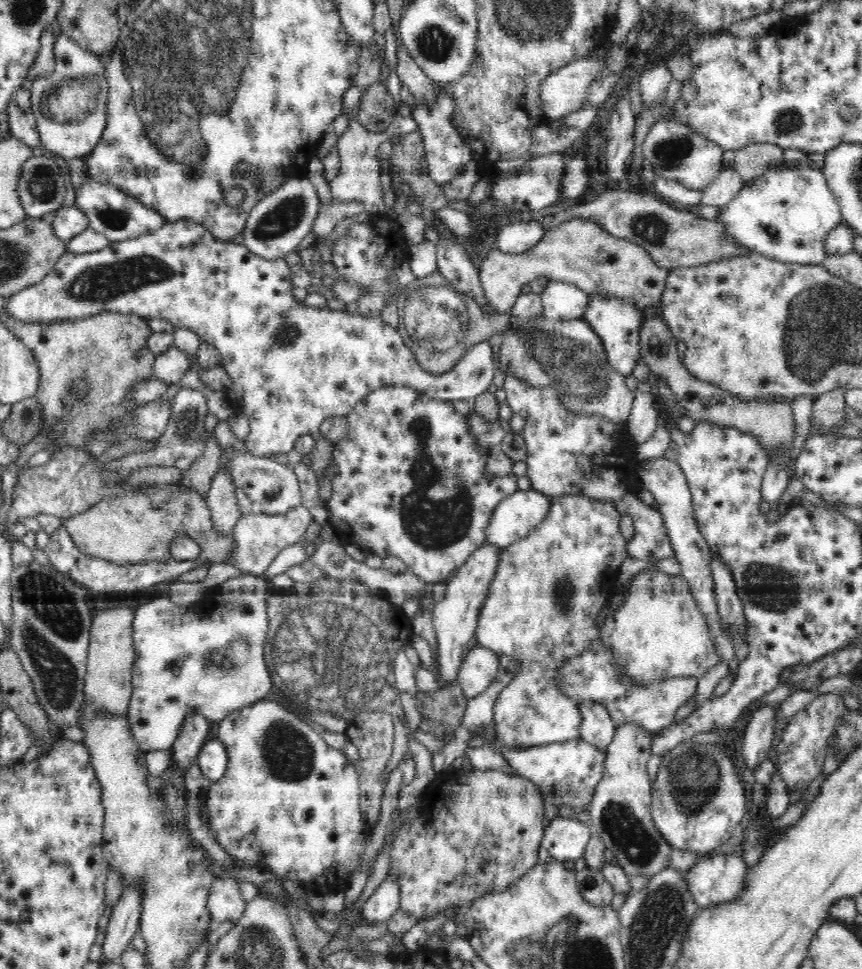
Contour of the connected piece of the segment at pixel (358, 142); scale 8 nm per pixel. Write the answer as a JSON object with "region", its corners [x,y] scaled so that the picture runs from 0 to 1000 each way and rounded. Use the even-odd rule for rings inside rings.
{"region":[[[408,87],[401,95],[399,95],[399,101],[397,101],[397,114],[401,111],[397,119],[401,119],[404,122],[404,131],[394,139],[391,146],[391,156],[393,157],[394,173],[393,184],[390,184],[386,188],[382,188],[383,197],[386,204],[394,209],[418,207],[422,209],[426,215],[429,215],[434,219],[434,223],[441,224],[448,223],[447,211],[443,200],[443,192],[441,188],[442,173],[439,165],[437,157],[439,151],[448,144],[452,144],[455,140],[468,141],[476,136],[485,135],[483,125],[478,123],[477,119],[466,120],[461,118],[455,125],[455,128],[443,136],[432,136],[425,134],[413,122],[407,119],[407,114],[416,107],[418,101],[420,101],[420,93],[412,87]]]}

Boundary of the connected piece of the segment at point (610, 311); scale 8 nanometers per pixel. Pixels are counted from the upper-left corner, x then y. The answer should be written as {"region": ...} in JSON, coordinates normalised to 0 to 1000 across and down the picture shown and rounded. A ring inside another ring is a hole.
{"region":[[[697,303],[683,308],[677,330],[698,350],[706,377],[724,389],[731,388],[744,368],[742,340],[746,324],[731,309],[703,309]]]}

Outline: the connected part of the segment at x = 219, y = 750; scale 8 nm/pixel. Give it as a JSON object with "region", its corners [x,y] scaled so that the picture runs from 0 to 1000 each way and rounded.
{"region":[[[253,762],[239,765],[230,778],[229,789],[241,805],[256,805],[265,791],[263,773],[259,766]]]}

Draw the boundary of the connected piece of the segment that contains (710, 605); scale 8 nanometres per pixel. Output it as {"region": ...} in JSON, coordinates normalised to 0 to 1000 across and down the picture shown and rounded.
{"region":[[[773,472],[745,476],[737,485],[745,502],[758,510],[761,519],[763,519],[762,526],[766,527],[770,544],[775,548],[775,556],[777,556],[777,562],[782,567],[782,575],[789,582],[789,592],[798,600],[803,616],[805,616],[812,633],[817,635],[817,639],[821,643],[824,655],[826,655],[831,667],[832,677],[836,682],[848,682],[853,678],[853,669],[846,663],[845,656],[835,645],[825,589],[825,568],[805,537],[803,513],[796,490],[787,482],[784,476],[775,475]]]}

